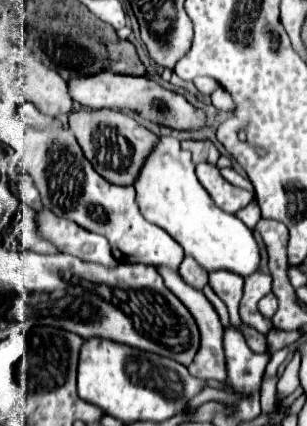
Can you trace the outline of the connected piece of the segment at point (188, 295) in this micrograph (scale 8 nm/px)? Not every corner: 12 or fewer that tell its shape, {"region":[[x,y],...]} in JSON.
{"region":[[158,267],[164,283],[194,315],[202,343],[192,375],[224,383],[224,327],[202,291]]}

